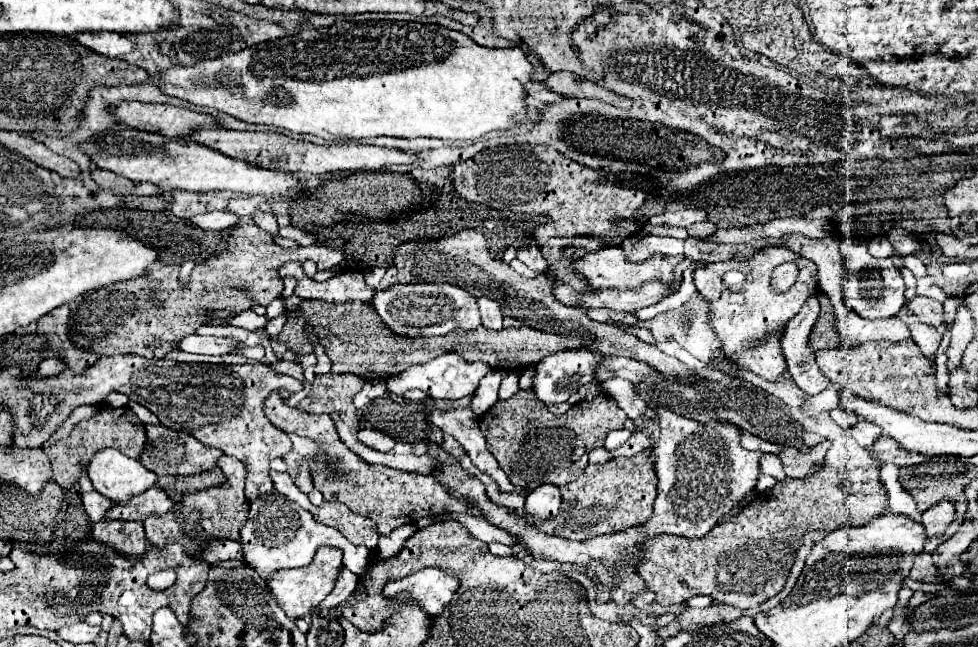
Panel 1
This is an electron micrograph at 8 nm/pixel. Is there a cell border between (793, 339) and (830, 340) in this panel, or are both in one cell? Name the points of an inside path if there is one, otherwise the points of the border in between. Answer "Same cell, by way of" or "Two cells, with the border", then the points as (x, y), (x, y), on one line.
Two cells, with the border (815, 351), (812, 350), (811, 346), (808, 346), (808, 340), (812, 326), (816, 323), (820, 313), (819, 297), (821, 293)

